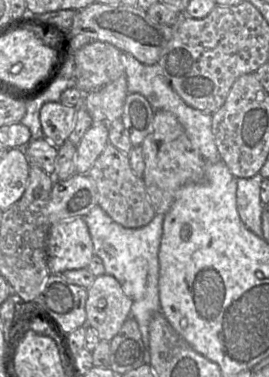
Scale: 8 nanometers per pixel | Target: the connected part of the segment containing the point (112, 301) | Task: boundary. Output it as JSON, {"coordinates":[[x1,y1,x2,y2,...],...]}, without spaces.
{"coordinates":[[107,273,95,277,87,289,86,326,93,328,100,340,110,342,130,317,132,304,115,277]]}

